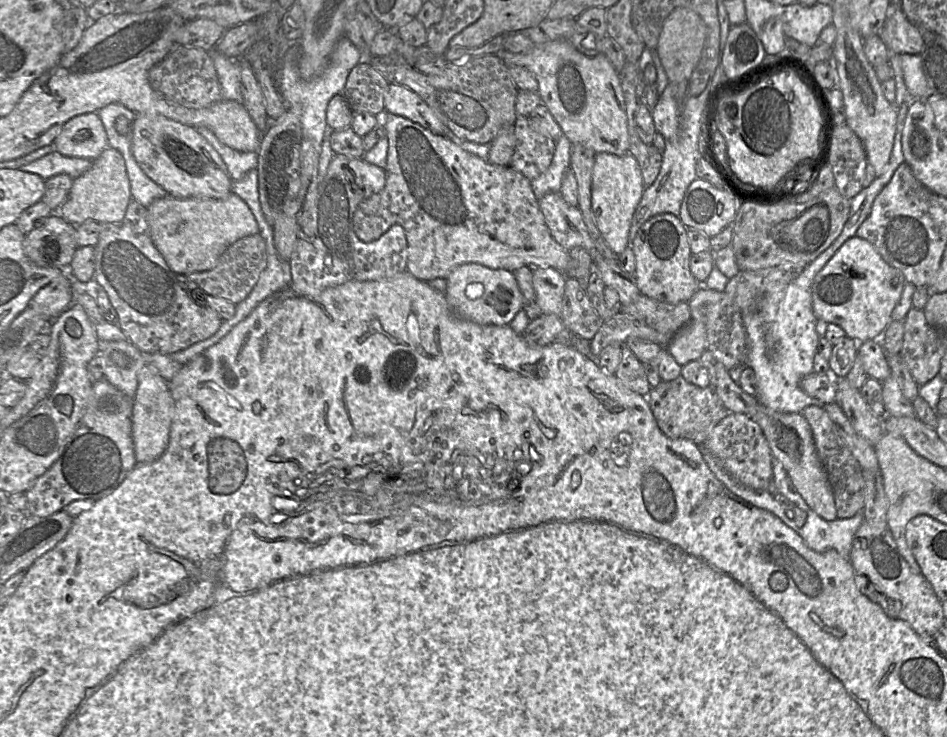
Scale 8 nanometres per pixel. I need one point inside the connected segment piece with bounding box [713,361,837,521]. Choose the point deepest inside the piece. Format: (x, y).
(789, 435)

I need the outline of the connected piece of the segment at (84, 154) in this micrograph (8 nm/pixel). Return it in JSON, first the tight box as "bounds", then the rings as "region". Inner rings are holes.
{"bounds":[53,112,108,161],"region":[[[95,112],[71,118],[53,143],[56,150],[64,156],[92,161],[108,147],[104,126]]]}

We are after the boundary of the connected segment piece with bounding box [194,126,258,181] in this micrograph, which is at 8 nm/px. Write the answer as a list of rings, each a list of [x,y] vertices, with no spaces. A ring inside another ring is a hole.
[[[194,127],[196,131],[215,149],[225,163],[233,181],[242,179],[251,169],[258,166],[258,152],[240,152],[223,144],[208,128]]]

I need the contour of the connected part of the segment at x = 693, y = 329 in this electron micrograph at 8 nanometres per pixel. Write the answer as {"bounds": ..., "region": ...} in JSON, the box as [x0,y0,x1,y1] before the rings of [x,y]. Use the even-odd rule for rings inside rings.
{"bounds":[665,320,707,366],"region":[[[691,320],[673,336],[665,348],[681,366],[699,360],[707,350],[704,324]]]}

